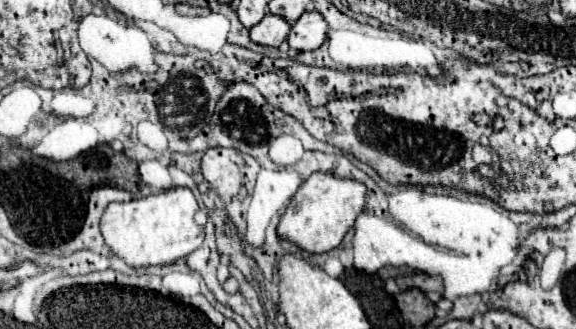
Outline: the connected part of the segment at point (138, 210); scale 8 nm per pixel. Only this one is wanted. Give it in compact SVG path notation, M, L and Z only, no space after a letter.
M174 187L156 195L110 203L102 215L100 231L110 251L122 257L130 267L166 265L184 259L202 245L204 227L194 221L196 211L198 201L194 193L188 187Z

